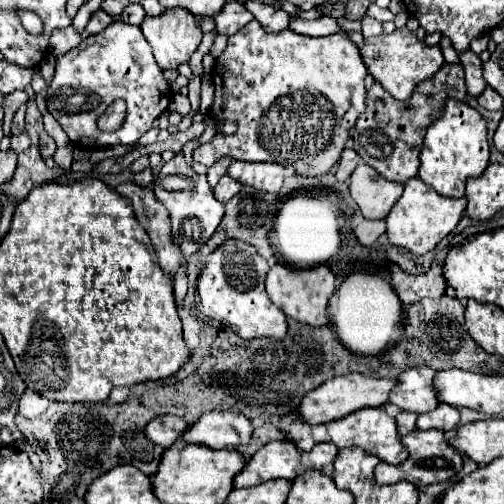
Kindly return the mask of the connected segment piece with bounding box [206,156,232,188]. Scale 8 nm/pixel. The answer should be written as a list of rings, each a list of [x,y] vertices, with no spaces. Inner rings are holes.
[[[224,156],[224,158],[220,158],[212,168],[208,168],[208,174],[206,174],[206,176],[208,176],[208,184],[210,184],[212,188],[214,188],[214,186],[218,184],[218,180],[226,174],[230,162],[232,162],[232,160],[228,160],[228,158]]]

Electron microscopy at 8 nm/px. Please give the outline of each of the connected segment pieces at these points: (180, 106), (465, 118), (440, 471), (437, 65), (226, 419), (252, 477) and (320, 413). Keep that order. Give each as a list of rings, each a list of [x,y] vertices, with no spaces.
[[[174,94],[174,96],[172,96],[172,102],[170,102],[170,108],[168,108],[168,110],[170,110],[170,112],[178,112],[178,114],[182,114],[182,116],[190,114],[190,100],[188,100],[188,96]]]
[[[448,100],[444,114],[432,128],[428,128],[424,138],[424,148],[420,152],[420,180],[432,186],[442,196],[462,198],[466,178],[480,176],[490,160],[490,144],[488,144],[488,128],[486,120],[478,110],[468,106],[466,102]]]
[[[414,430],[402,438],[402,444],[408,450],[408,458],[398,466],[388,466],[380,462],[374,470],[374,478],[378,484],[394,484],[394,482],[410,482],[414,486],[428,486],[436,482],[444,482],[454,478],[462,470],[462,456],[444,440],[440,430]]]
[[[396,28],[392,34],[380,34],[374,38],[366,38],[360,54],[364,58],[364,66],[368,74],[382,84],[386,92],[390,92],[396,100],[408,100],[414,92],[414,84],[420,84],[432,78],[444,64],[444,56],[440,46],[426,46],[416,38],[408,28]]]
[[[212,410],[202,414],[182,438],[186,442],[222,450],[248,444],[252,432],[250,420],[240,410]]]
[[[290,440],[268,442],[250,458],[250,462],[244,466],[244,470],[238,472],[238,476],[234,476],[234,488],[250,488],[250,486],[256,486],[256,484],[262,484],[268,480],[276,480],[276,478],[294,480],[300,472],[306,472],[312,468],[320,470],[322,466],[334,462],[336,454],[338,454],[338,448],[334,444],[316,444],[310,452],[302,452]]]
[[[362,374],[336,376],[336,380],[328,380],[320,388],[308,392],[308,396],[304,396],[298,412],[310,424],[332,422],[332,420],[344,418],[344,416],[360,410],[360,408],[380,408],[380,406],[384,406],[388,402],[388,394],[392,392],[392,388],[396,384],[398,384],[396,378],[370,378],[370,376],[362,376]]]

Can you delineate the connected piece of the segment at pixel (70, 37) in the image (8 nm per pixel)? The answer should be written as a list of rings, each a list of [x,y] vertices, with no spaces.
[[[68,26],[60,32],[52,32],[50,36],[50,52],[54,56],[62,56],[66,52],[70,52],[72,48],[76,48],[88,34],[82,36],[82,32],[78,32],[74,26]]]

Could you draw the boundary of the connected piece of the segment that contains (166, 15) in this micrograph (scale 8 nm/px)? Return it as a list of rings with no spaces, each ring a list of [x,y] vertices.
[[[184,8],[164,10],[160,16],[146,16],[140,30],[152,46],[154,58],[162,70],[188,62],[202,40],[202,30]]]

